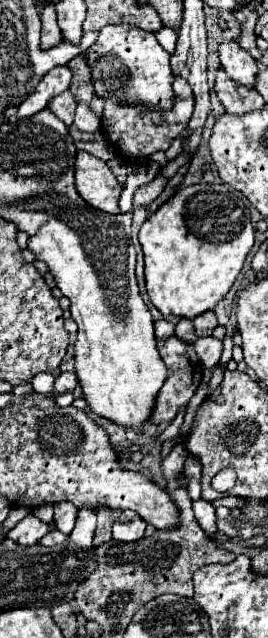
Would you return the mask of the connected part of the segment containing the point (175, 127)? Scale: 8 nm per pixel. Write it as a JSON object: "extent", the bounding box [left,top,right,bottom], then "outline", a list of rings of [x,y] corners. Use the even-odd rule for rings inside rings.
{"extent":[102,76,194,162],"outline":[[[178,76],[174,80],[174,90],[176,104],[170,114],[158,114],[158,110],[142,110],[142,114],[138,114],[134,106],[114,106],[114,102],[106,102],[102,114],[102,132],[106,134],[108,142],[118,150],[118,154],[122,154],[128,162],[142,162],[158,150],[168,150],[172,140],[178,138],[186,128],[186,122],[194,112],[194,96],[190,94],[190,86],[186,86],[186,82],[182,82],[182,78]]]}

